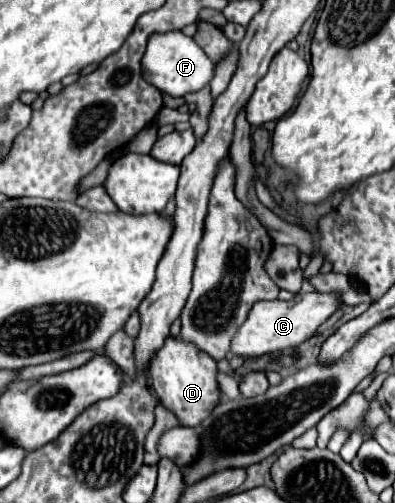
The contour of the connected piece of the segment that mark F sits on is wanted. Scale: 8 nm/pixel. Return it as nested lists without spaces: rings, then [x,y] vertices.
[[[181,31],[151,35],[143,61],[145,61],[145,69],[143,69],[145,81],[149,81],[151,85],[155,85],[157,89],[161,89],[171,97],[183,97],[187,93],[199,91],[207,87],[215,75],[215,63],[209,57],[205,57],[205,51]]]

